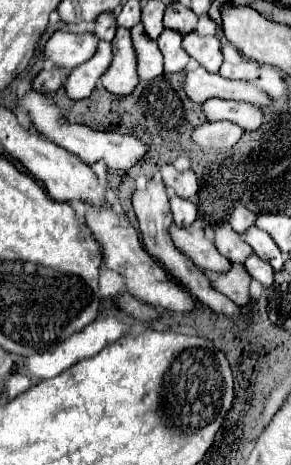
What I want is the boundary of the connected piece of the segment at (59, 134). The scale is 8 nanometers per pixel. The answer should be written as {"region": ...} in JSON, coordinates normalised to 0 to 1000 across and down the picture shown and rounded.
{"region":[[[96,194],[96,202],[69,215],[62,232],[103,241],[124,275],[158,297],[172,297],[179,305],[192,305],[199,314],[234,323],[241,331],[275,335],[275,344],[296,348],[296,353],[323,353],[337,344],[357,344],[378,366],[440,366],[509,327],[509,314],[488,301],[460,297],[460,292],[419,292],[419,288],[399,288],[399,284],[330,284],[330,280],[309,280],[302,271],[282,271],[282,267],[220,262],[213,258],[213,241],[179,219],[179,211],[172,206],[144,206],[144,202],[117,198],[117,194]]]}

